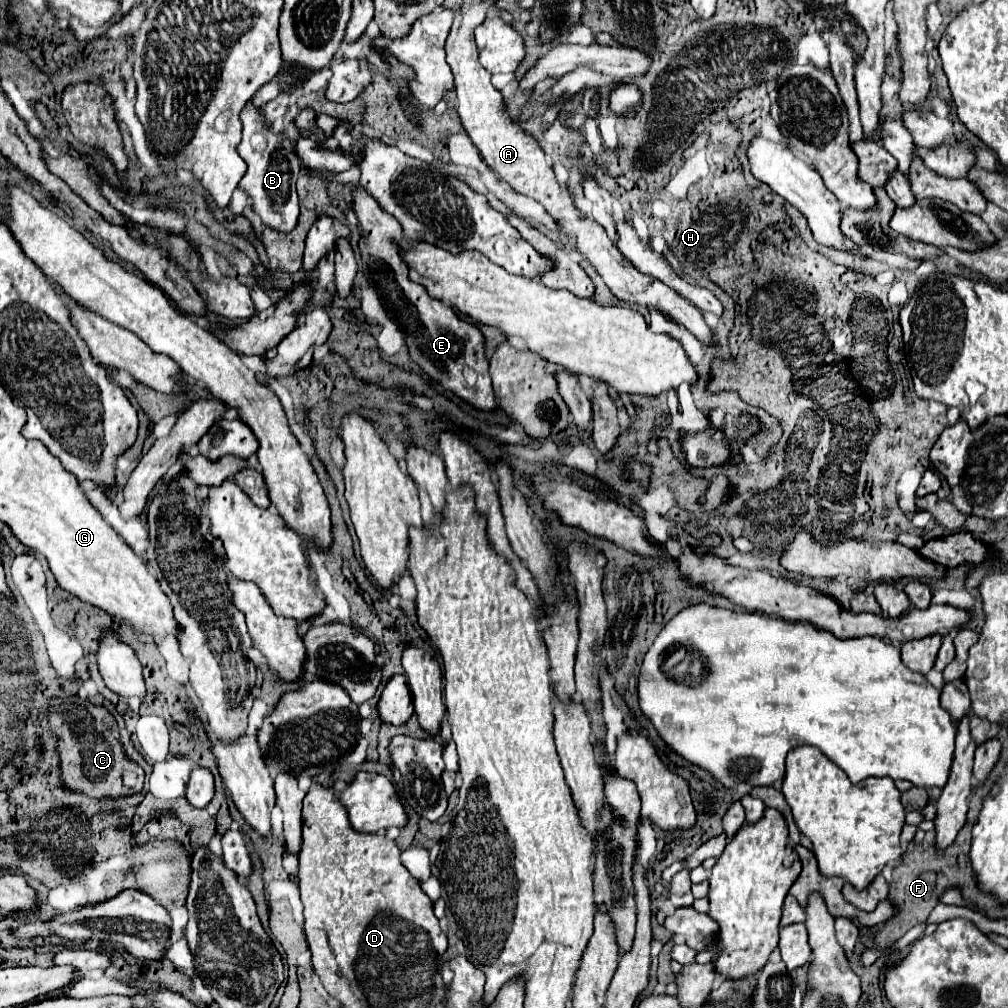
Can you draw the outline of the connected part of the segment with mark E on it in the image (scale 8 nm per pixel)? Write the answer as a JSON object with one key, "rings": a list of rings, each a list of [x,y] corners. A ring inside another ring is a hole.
{"rings":[[[364,188],[352,190],[352,212],[358,218],[360,228],[364,230],[364,236],[358,242],[362,274],[376,290],[382,308],[386,310],[390,320],[394,320],[402,330],[412,360],[430,380],[438,382],[444,390],[454,392],[470,406],[484,412],[496,410],[498,404],[494,400],[488,376],[488,360],[484,356],[484,334],[480,332],[480,328],[458,318],[458,314],[450,306],[442,304],[436,298],[430,298],[424,286],[408,278],[408,266],[398,256],[398,250],[394,246],[394,242],[402,244],[402,228],[398,226],[396,218],[386,214]],[[464,368],[472,368],[476,372],[478,382],[474,386],[466,384],[462,376]]]}

